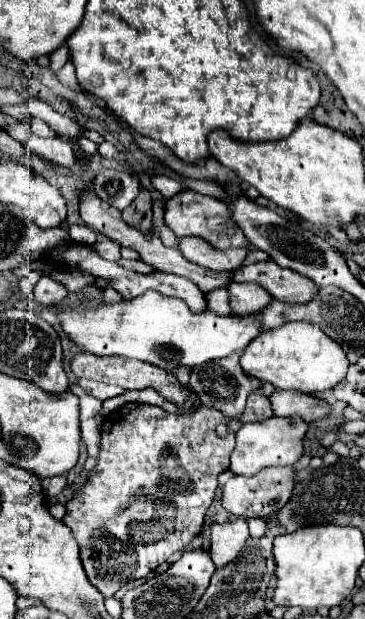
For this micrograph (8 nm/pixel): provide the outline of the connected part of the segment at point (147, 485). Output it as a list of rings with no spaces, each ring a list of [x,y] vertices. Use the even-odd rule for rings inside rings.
[[[132,402],[124,404],[120,410],[108,414],[106,418],[110,420],[104,420],[102,424],[102,446],[96,470],[90,474],[84,490],[80,490],[66,504],[66,516],[62,520],[80,544],[80,558],[88,580],[106,598],[110,598],[124,584],[148,576],[172,554],[184,550],[190,540],[200,534],[206,510],[216,496],[218,476],[230,466],[234,434],[228,432],[224,438],[216,436],[216,426],[228,424],[230,418],[214,408],[198,408],[192,416],[178,416],[164,412],[160,406]],[[100,530],[132,530],[132,550],[128,544],[116,540],[114,534],[102,534]],[[104,540],[110,546],[106,552],[102,546]]]

